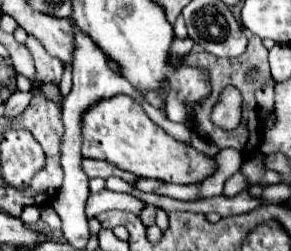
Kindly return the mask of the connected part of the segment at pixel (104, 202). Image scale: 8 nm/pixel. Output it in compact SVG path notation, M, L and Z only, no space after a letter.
M103 189L101 193L89 195L87 199L87 217L93 219L97 213L103 213L107 209L123 209L123 211L131 211L131 213L139 213L143 207L143 201L129 195L129 193L115 193L109 189Z

